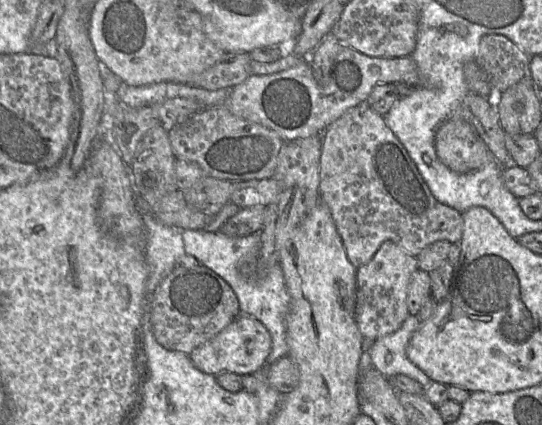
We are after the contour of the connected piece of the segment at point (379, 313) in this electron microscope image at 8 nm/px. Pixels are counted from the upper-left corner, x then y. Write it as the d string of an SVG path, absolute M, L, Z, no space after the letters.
M391 241L384 242L373 258L367 264L357 269L355 318L363 338L376 340L400 328L409 315L406 303L408 286L412 274L417 269L416 257L409 255L396 243Z

